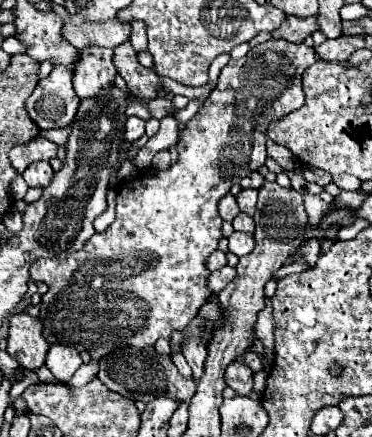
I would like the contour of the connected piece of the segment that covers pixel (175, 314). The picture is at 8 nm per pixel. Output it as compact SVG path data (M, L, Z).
M269 39L267 43L263 43L261 47L255 47L251 49L245 57L241 59L231 59L223 69L221 69L221 75L219 75L219 81L215 85L215 89L211 91L211 95L207 97L207 101L203 103L203 107L199 109L199 113L189 121L185 123L185 129L179 133L179 139L177 139L177 153L179 153L179 159L175 163L171 163L171 167L167 171L147 171L147 173L141 173L137 175L135 179L127 181L127 185L123 185L119 191L117 191L117 197L115 197L115 209L117 209L117 217L115 221L111 223L111 227L103 233L97 233L93 235L83 249L79 249L77 253L73 253L71 259L65 259L65 261L51 261L51 259L35 259L33 265L29 267L29 273L31 273L31 279L33 281L43 281L49 291L41 297L41 305L39 305L39 319L43 323L43 335L45 339L55 345L65 345L65 347L71 347L71 349L77 349L79 353L81 351L87 351L93 359L103 359L105 355L109 355L113 349L121 349L121 347L135 347L135 349L143 349L143 347L149 347L153 345L157 339L161 337L169 337L169 333L173 329L185 329L189 325L189 321L197 315L197 309L211 297L205 281L209 277L209 269L205 265L207 257L211 255L211 251L217 249L217 241L221 237L221 217L217 213L217 203L221 197L225 197L229 193L229 189L233 185L239 185L241 177L249 175L251 171L257 171L263 163L265 163L265 157L267 157L267 151L265 151L265 139L267 139L267 127L273 119L277 117L283 117L285 113L291 113L293 109L299 109L305 101L305 95L303 95L303 89L301 89L301 73L313 65L317 61L315 57L315 51L311 47L307 47L305 43L289 43L285 39Z

